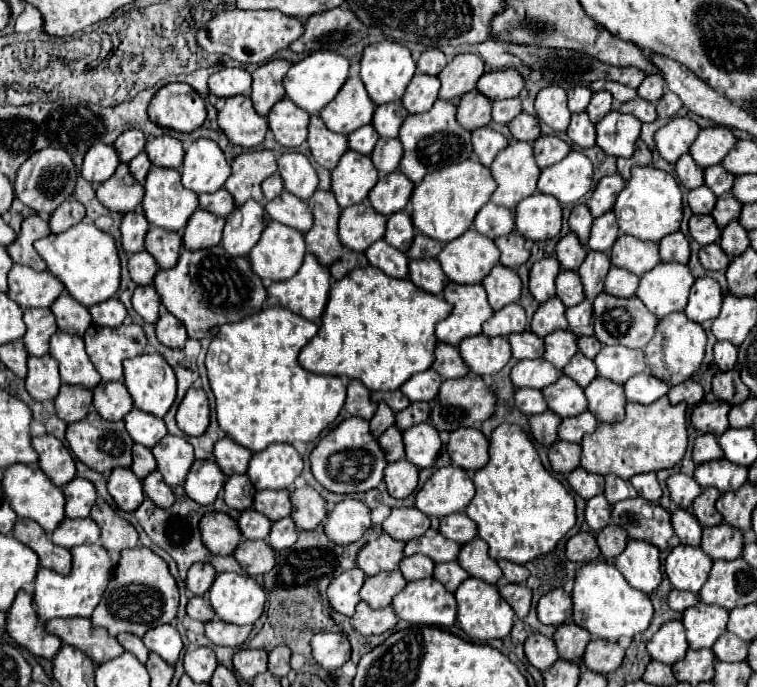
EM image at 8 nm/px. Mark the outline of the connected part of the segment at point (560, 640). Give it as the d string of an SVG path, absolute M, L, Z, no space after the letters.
M567 621L557 627L553 639L557 643L557 651L559 651L561 659L579 663L587 643L591 641L591 633L579 625L575 625L573 621Z

